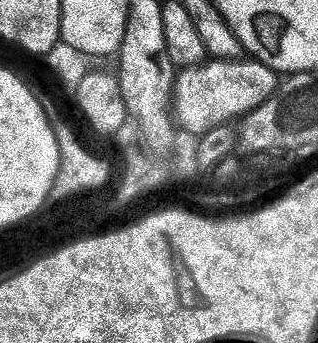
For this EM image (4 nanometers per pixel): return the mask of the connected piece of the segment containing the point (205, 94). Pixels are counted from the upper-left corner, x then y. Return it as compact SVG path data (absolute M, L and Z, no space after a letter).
M208 61L176 77L173 112L178 127L200 138L213 129L230 125L269 102L281 84L278 73L263 62Z

